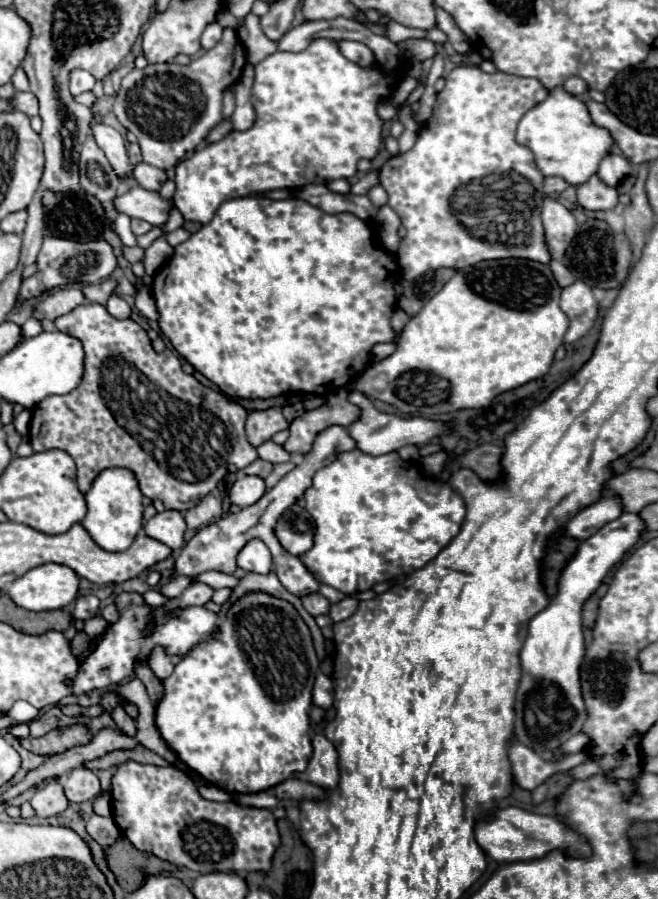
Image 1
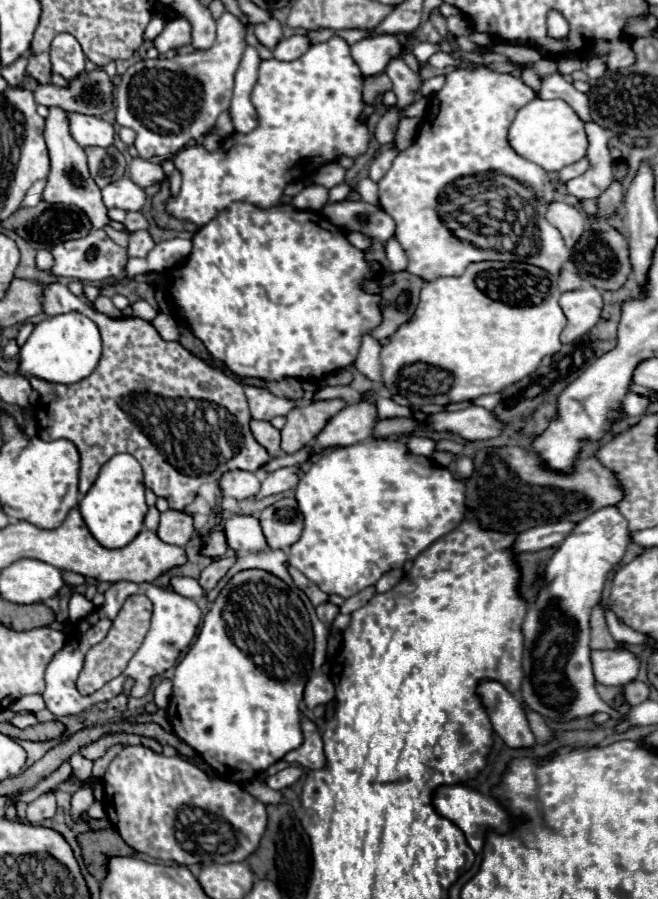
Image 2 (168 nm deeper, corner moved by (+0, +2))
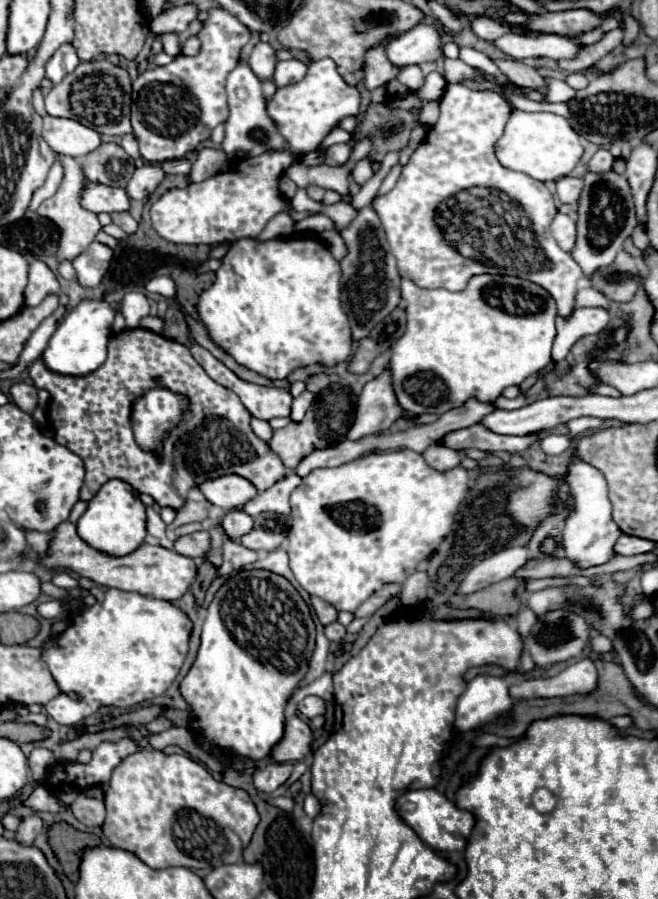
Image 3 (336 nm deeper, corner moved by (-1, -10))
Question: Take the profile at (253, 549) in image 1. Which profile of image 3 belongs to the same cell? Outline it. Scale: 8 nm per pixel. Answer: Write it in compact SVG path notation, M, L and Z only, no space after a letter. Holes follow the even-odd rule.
M229 510L223 518L223 530L231 540L241 540L241 536L253 530L253 520L241 510Z

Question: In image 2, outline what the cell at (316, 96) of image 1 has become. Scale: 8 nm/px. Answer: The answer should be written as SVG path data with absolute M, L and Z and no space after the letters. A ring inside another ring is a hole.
M334 36L334 38L330 38L328 42L314 44L314 46L310 46L310 50L308 50L304 56L300 56L300 58L294 60L294 62L280 62L280 60L274 60L274 58L272 58L272 60L264 60L264 62L260 64L258 82L256 82L256 86L254 86L254 90L252 90L252 103L256 108L259 122L258 128L254 128L250 134L238 134L238 132L236 132L236 134L228 136L216 152L206 152L206 150L202 148L202 145L196 144L183 148L174 156L174 164L176 164L176 168L182 172L184 182L182 182L180 192L178 192L172 200L166 200L166 212L168 212L170 216L174 216L174 218L178 218L178 220L190 220L190 222L194 222L198 228L202 228L202 226L208 224L212 218L216 218L218 212L230 208L234 202L248 202L248 204L254 204L254 206L258 206L258 208L274 208L274 206L280 204L280 198L282 198L282 194L284 194L284 186L286 186L288 182L296 182L296 180L302 180L302 182L304 182L304 180L308 180L308 178L312 176L312 172L316 172L322 164L328 164L328 162L336 160L338 156L352 156L352 158L356 158L356 156L364 154L366 148L368 148L368 138L370 138L370 136L368 136L368 128L358 122L358 114L360 114L362 108L364 108L364 102L362 102L362 72L360 72L360 68L356 68L356 62L354 62L352 56L350 56L350 46L348 46L342 38L336 38L336 36Z

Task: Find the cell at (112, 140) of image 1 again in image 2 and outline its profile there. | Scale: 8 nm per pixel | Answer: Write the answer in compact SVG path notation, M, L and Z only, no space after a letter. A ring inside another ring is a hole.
M68 114L68 124L72 138L82 146L112 146L114 142L114 128L112 124L104 122L102 118L96 116L86 116L86 114Z

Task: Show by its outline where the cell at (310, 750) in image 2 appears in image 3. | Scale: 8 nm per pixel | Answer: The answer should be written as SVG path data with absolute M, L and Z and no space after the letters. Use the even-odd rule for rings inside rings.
M291 714L285 720L285 736L281 744L273 748L271 758L279 764L305 760L311 756L311 742L313 742L313 736L311 736L311 728L307 726L307 722Z

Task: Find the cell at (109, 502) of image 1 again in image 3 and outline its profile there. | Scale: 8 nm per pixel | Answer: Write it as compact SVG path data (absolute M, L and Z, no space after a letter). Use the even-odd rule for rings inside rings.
M113 478L113 480L105 482L101 486L101 490L93 496L87 510L83 512L83 516L77 522L77 532L89 546L93 546L95 550L99 550L103 554L127 556L143 544L143 538L147 536L145 522L147 522L145 506L139 500L137 490L131 484L127 484L125 480Z

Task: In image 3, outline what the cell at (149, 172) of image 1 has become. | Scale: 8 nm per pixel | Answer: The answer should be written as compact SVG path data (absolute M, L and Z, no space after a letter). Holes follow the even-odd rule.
M145 164L135 170L133 178L127 184L127 192L133 200L143 200L151 192L155 192L155 188L163 182L163 178L165 178L165 172L161 170L159 164Z

